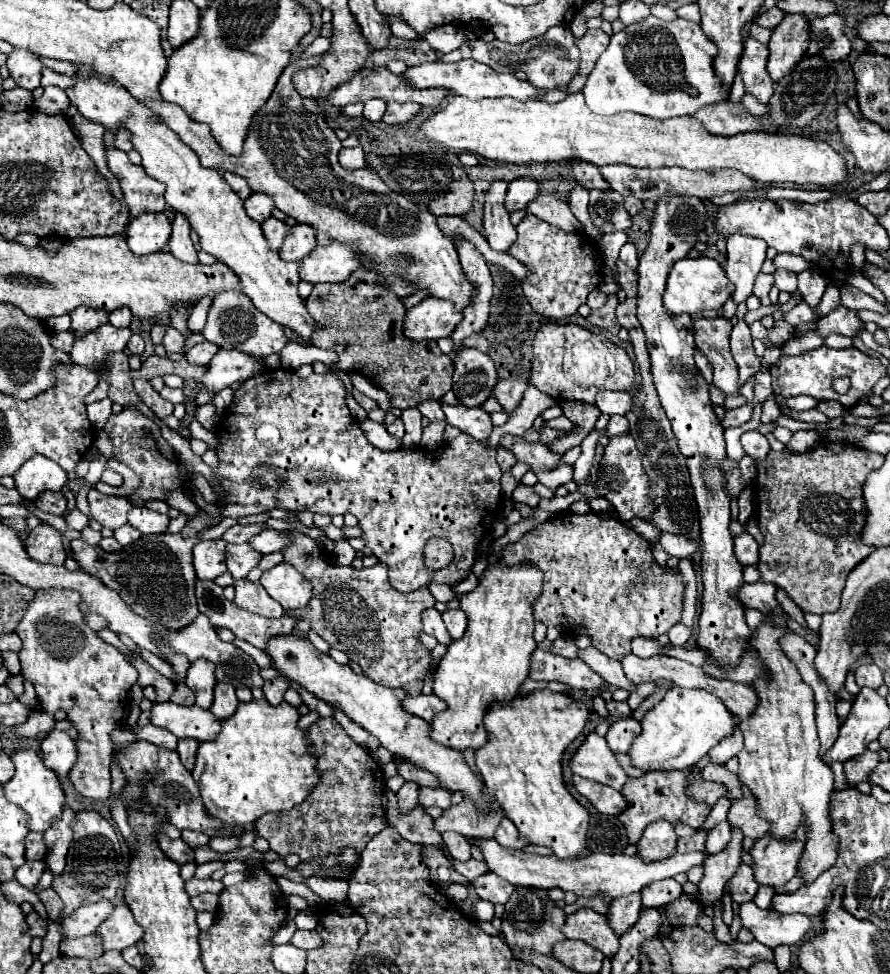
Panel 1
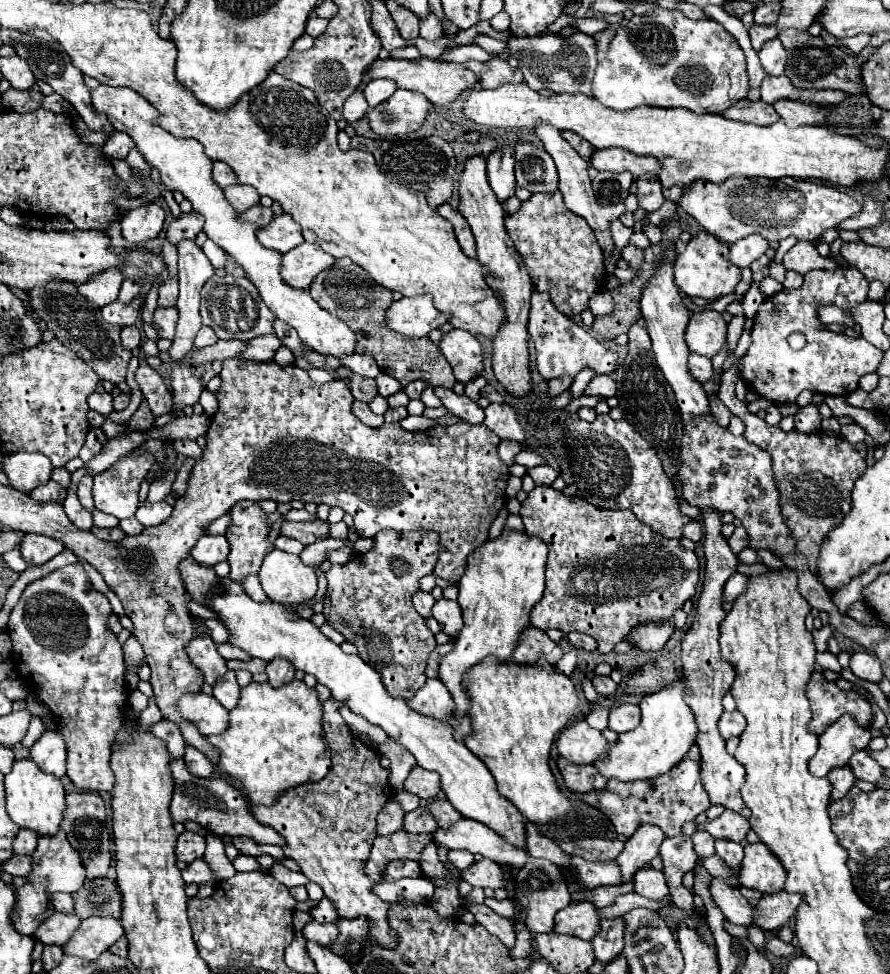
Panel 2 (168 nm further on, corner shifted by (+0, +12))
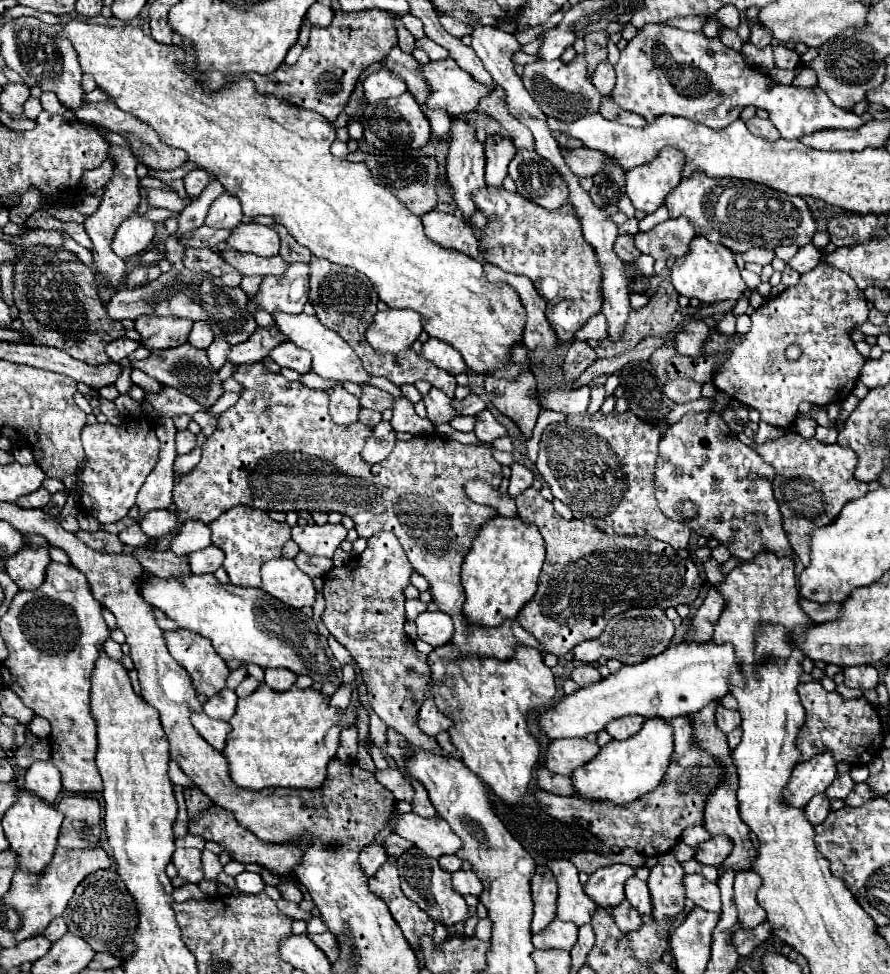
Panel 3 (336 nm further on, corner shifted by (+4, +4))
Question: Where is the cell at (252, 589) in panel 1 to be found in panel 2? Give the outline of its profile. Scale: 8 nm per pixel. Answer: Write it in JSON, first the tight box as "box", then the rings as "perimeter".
{"box":[241,574,269,602],"perimeter":[[[257,574],[245,576],[245,578],[241,580],[241,586],[243,586],[243,590],[247,592],[247,596],[251,596],[255,602],[269,602],[269,596],[263,592]]]}

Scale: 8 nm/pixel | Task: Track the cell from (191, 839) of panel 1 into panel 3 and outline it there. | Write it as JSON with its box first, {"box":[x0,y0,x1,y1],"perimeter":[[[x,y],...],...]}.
{"box":[173,786,187,838],"perimeter":[[[175,786],[175,796],[177,796],[177,806],[179,806],[179,814],[177,814],[177,822],[173,826],[175,836],[181,838],[187,834],[187,810],[185,810],[185,800],[183,800],[183,788]]]}

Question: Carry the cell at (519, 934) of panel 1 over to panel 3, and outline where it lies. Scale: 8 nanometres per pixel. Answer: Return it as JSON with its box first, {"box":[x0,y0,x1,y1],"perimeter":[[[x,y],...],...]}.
{"box":[531,866,557,932],"perimeter":[[[539,866],[531,878],[531,894],[535,904],[531,932],[541,932],[551,920],[555,920],[557,902],[557,882],[547,866]]]}

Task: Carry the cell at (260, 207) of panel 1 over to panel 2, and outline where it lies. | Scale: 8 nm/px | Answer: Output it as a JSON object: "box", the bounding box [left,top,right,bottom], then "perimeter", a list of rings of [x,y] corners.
{"box":[223,184,261,212],"perimeter":[[[243,184],[227,186],[223,192],[225,192],[225,198],[231,202],[231,206],[233,206],[237,212],[245,212],[245,210],[257,206],[259,200],[261,200],[261,196],[255,192],[255,188],[243,186]]]}

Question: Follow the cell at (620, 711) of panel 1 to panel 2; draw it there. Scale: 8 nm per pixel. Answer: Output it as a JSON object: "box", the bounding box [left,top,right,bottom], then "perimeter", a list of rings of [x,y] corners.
{"box":[593,676,617,696],"perimeter":[[[593,676],[593,684],[595,684],[595,690],[601,696],[615,696],[615,692],[617,692],[617,684],[611,678],[597,678],[597,676]]]}

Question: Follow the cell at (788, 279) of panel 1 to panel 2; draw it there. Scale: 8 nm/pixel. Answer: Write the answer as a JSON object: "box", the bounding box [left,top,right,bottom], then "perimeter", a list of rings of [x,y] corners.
{"box":[783,242,839,274],"perimeter":[[[797,242],[783,256],[783,266],[785,266],[785,270],[793,270],[799,274],[807,274],[815,268],[823,268],[823,270],[831,270],[831,272],[839,268],[839,264],[835,260],[819,256],[817,248],[811,242]]]}

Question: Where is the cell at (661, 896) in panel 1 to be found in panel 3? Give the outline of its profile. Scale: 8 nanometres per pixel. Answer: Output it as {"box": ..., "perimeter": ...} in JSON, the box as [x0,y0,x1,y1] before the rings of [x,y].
{"box":[625,876,651,914],"perimeter":[[[633,876],[625,884],[625,896],[631,902],[631,906],[637,908],[639,914],[649,914],[651,912],[651,894],[649,894],[647,882]]]}

